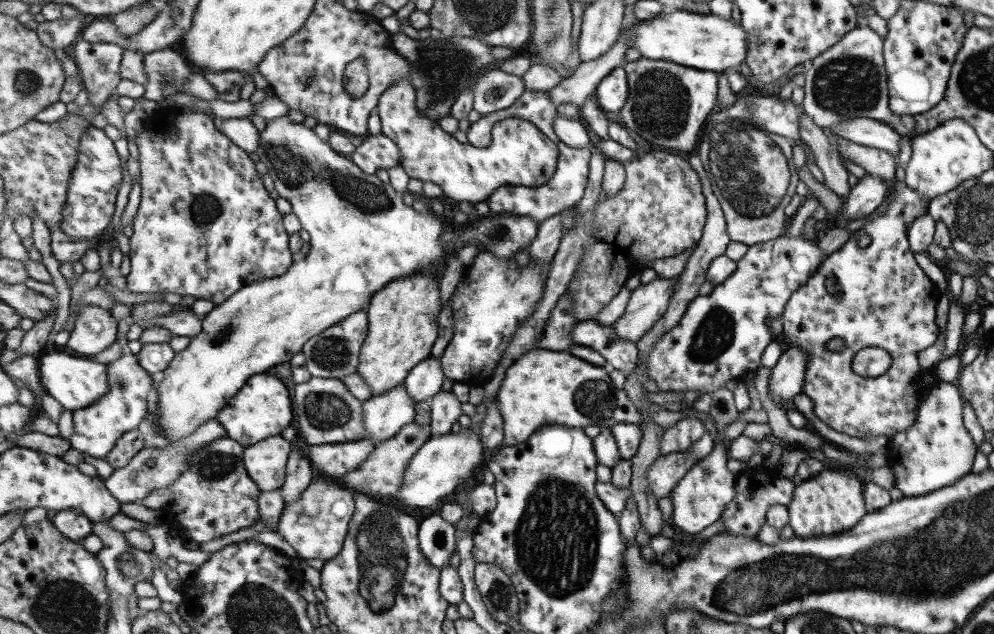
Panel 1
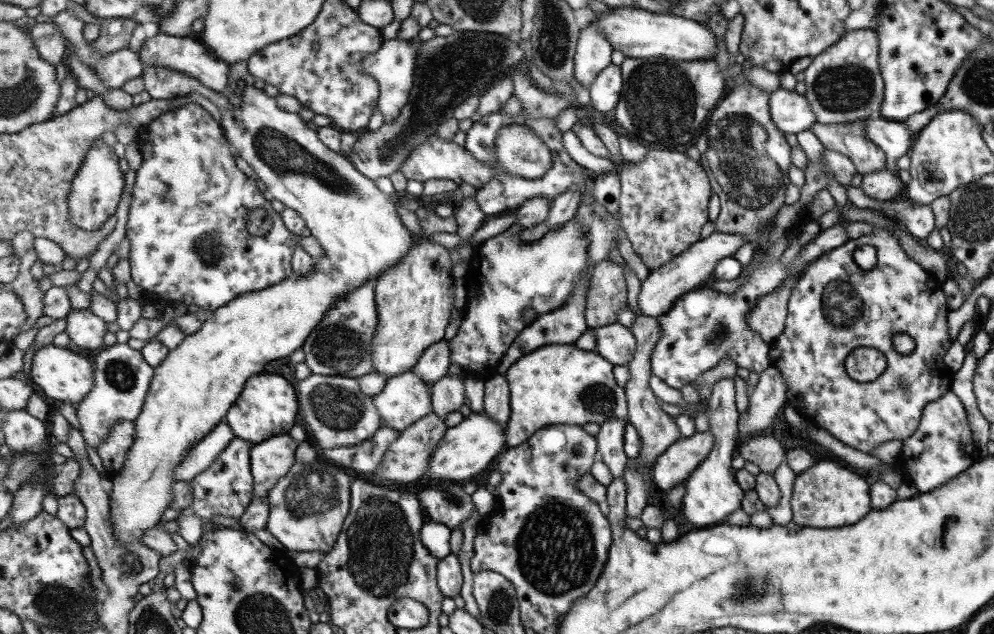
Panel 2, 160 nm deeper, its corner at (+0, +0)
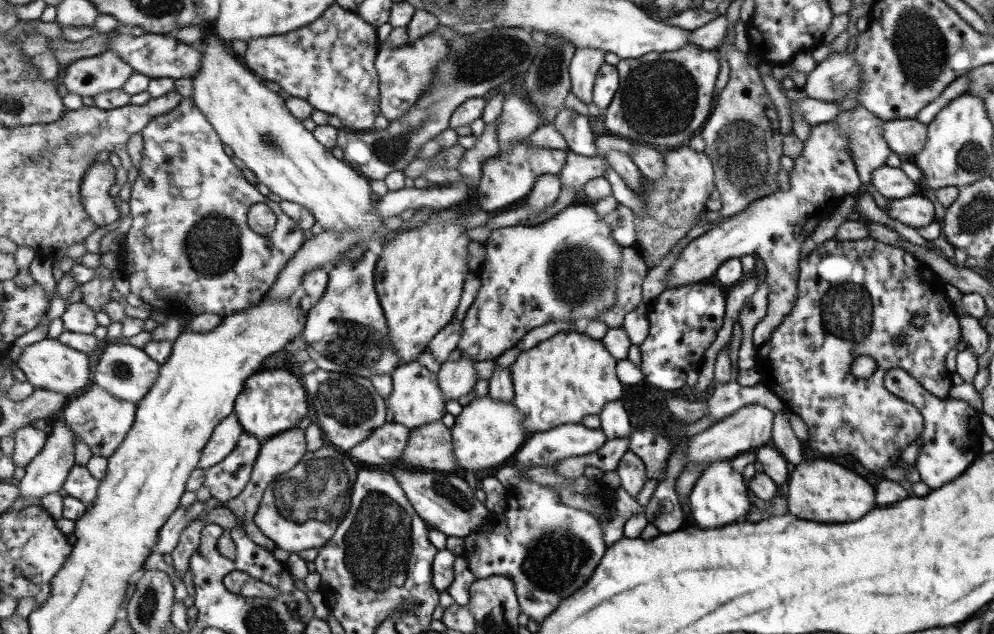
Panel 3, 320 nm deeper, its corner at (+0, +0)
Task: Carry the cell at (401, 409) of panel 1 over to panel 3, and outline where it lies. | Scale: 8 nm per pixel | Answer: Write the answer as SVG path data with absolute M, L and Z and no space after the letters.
M418 361L401 365L392 372L394 391L387 398L389 410L394 412L395 421L412 430L443 419L447 414L447 399L440 387L438 373L421 366Z

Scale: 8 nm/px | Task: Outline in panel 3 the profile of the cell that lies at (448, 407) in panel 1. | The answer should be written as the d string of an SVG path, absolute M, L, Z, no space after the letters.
M463 358L442 364L438 372L440 387L447 400L459 400L465 394L473 393L478 383L477 362L471 358Z

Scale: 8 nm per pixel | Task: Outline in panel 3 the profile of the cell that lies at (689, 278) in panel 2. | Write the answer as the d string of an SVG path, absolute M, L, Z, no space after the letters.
M831 121L815 123L810 126L809 134L802 142L801 152L793 159L792 170L788 173L788 187L777 189L770 195L761 199L755 199L749 207L737 215L719 221L696 239L693 239L682 250L667 277L665 289L679 288L685 284L697 284L700 281L714 276L724 260L728 258L741 258L745 255L759 256L759 260L765 268L764 282L769 286L767 292L766 314L763 319L753 328L752 344L758 347L765 342L771 332L787 317L797 295L798 260L800 250L806 238L815 230L817 223L827 216L828 212L835 207L838 200L848 199L851 192L859 188L860 180L849 150L848 142L839 127Z

